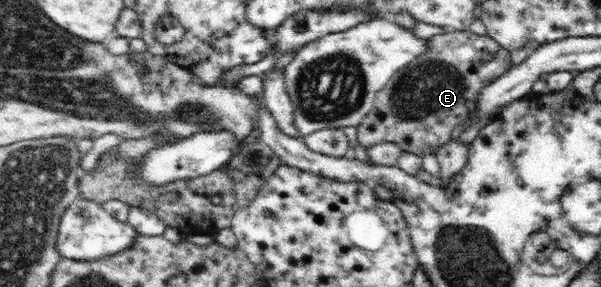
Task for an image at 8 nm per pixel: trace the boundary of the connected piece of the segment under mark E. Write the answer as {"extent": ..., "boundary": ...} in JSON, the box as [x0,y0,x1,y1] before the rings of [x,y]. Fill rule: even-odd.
{"extent":[356,29,511,155],"boundary":[[[470,29],[437,34],[427,39],[427,51],[393,74],[385,87],[375,95],[373,110],[356,127],[358,144],[370,148],[381,142],[395,143],[401,151],[419,155],[423,155],[424,147],[445,144],[453,139],[453,135],[461,135],[457,127],[461,127],[463,120],[473,113],[473,103],[477,103],[480,90],[501,77],[511,66],[510,51],[488,35],[477,35]]]}

